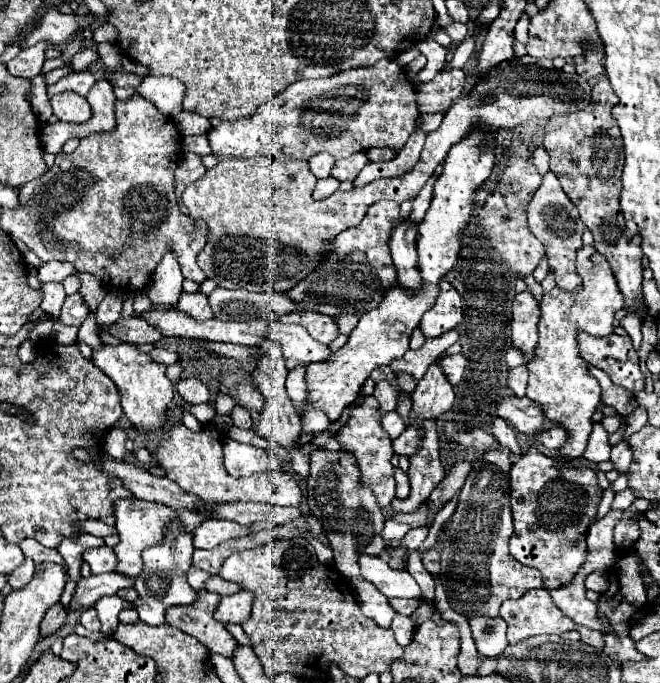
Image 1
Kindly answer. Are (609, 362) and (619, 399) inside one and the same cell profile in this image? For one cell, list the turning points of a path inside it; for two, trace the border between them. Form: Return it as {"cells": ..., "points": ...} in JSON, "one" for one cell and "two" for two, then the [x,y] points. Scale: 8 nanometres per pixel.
{"cells":"two","points":[[589,365],[600,368],[600,370],[608,374],[614,384],[629,390],[634,395]]}

